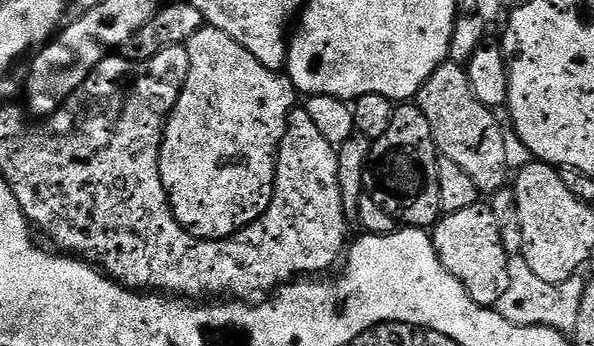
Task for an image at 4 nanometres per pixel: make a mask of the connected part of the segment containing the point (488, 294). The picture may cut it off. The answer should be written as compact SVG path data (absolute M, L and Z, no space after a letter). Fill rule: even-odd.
M483 201L475 202L462 212L444 214L430 230L436 256L466 288L466 292L480 306L495 307L502 292L510 284L508 260L510 255L503 246L502 233L499 232L494 212Z

